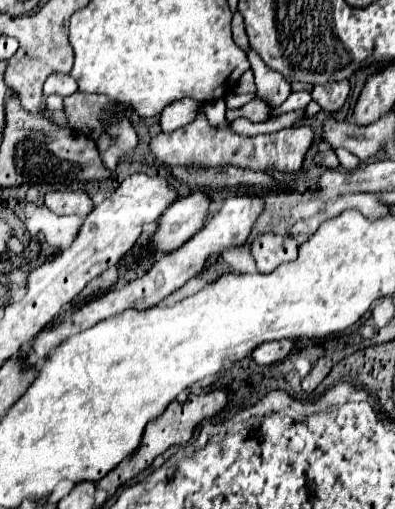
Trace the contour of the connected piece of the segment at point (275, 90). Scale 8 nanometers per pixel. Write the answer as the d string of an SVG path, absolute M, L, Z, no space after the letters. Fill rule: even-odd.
M250 49L246 55L248 55L248 61L256 75L256 87L258 87L256 95L260 99L268 101L272 107L282 105L288 99L288 95L292 93L290 83L280 73L268 69L268 65L264 65L264 61L260 59L260 55L254 49Z

